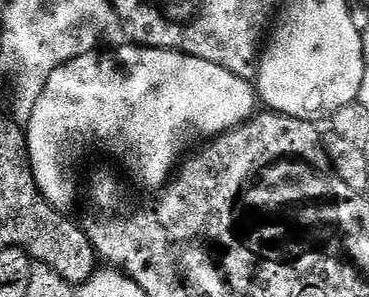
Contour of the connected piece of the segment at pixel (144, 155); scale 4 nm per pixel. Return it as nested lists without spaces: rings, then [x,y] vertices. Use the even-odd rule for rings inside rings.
[[[134,43],[124,46],[112,57],[99,57],[98,52],[87,53],[57,67],[57,71],[49,75],[33,107],[33,115],[25,122],[33,179],[39,194],[55,209],[67,211],[74,203],[75,192],[81,189],[81,185],[75,182],[75,168],[90,149],[99,148],[101,152],[116,157],[141,188],[158,191],[172,180],[177,166],[192,150],[238,125],[244,125],[257,112],[257,89],[246,77],[237,77],[225,71],[225,67],[217,67],[217,63],[184,53],[148,49]]]

